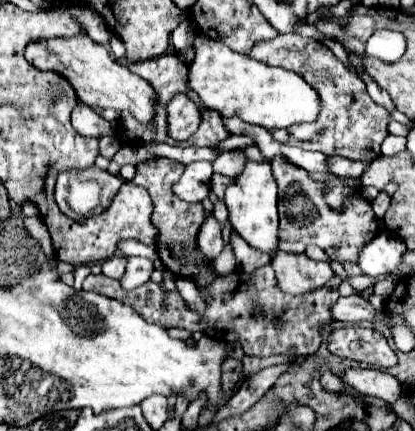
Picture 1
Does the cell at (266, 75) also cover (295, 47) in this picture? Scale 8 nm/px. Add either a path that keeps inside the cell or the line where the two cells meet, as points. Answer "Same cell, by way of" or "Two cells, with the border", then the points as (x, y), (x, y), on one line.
Two cells, with the border (248, 54), (252, 59), (258, 60), (263, 64), (285, 68), (285, 70), (299, 74), (307, 84), (310, 84), (317, 91), (320, 100)

